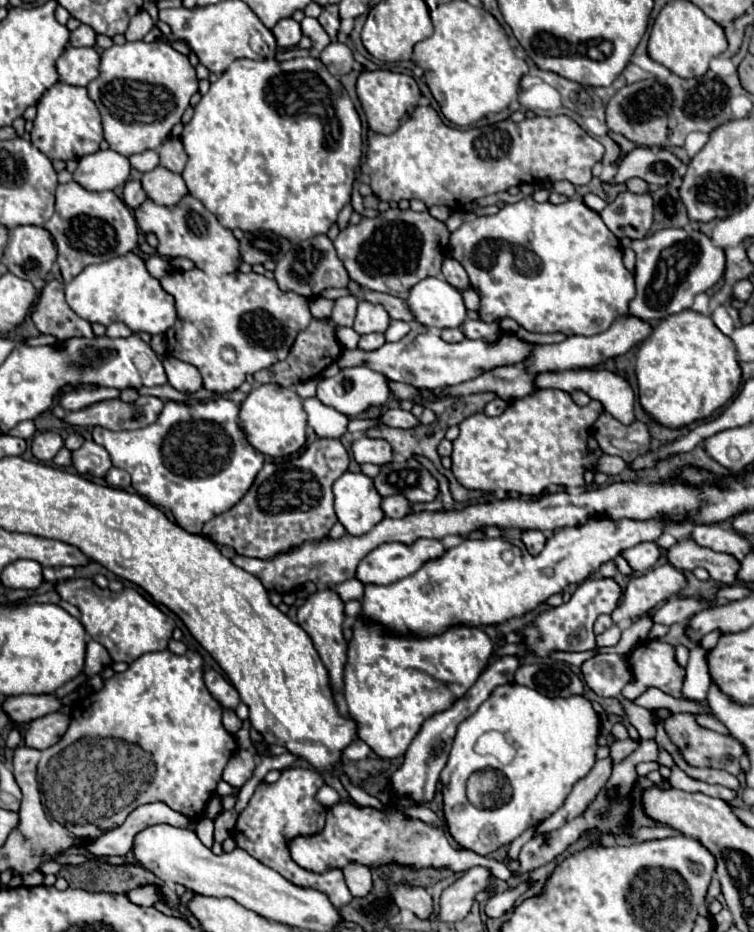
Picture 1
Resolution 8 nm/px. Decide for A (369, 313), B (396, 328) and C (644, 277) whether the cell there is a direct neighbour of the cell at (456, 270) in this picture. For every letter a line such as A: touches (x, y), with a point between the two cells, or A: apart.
A: apart
B: apart
C: apart

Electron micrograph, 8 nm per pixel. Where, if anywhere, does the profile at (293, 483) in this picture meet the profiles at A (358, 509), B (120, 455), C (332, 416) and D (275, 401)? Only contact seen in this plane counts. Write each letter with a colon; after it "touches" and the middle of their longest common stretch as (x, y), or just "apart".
A: touches (333, 496)
B: touches (234, 504)
C: touches (329, 439)
D: touches (286, 456)

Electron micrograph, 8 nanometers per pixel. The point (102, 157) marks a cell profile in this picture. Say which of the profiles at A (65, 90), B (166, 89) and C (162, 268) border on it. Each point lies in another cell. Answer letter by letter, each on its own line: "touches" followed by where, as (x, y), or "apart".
A: touches (88, 154)
B: touches (118, 152)
C: apart

